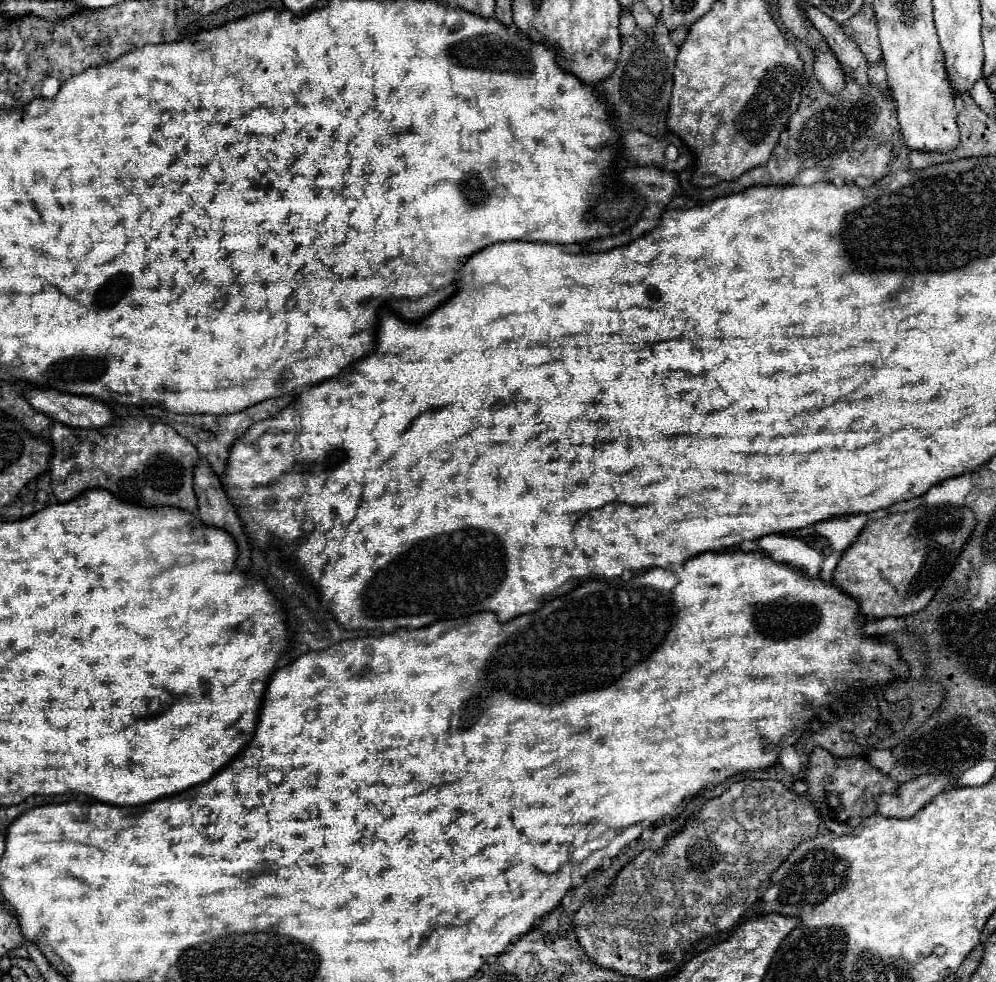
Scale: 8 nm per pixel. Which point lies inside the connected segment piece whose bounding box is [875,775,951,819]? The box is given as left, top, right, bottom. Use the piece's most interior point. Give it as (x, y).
(910, 796)

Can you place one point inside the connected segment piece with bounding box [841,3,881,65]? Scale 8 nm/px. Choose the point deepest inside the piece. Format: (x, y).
(862, 28)

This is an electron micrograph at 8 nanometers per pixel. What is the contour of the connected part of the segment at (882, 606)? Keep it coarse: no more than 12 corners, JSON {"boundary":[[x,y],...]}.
{"boundary":[[917,507],[869,521],[833,585],[867,619],[913,615],[975,517]]}

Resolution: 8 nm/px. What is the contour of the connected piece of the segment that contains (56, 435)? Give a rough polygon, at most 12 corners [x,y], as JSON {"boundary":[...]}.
{"boundary":[[139,417],[51,427],[51,489],[197,513],[199,453]]}

